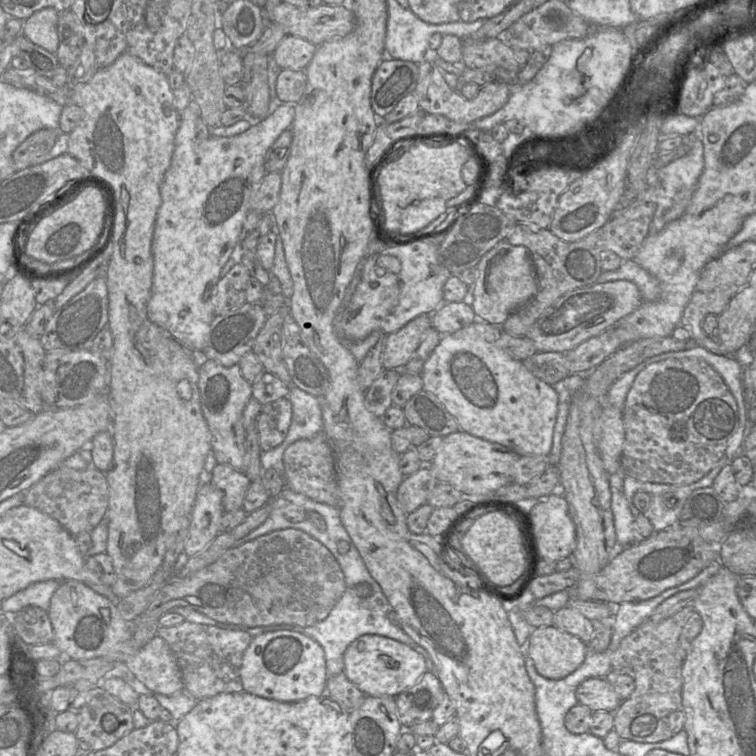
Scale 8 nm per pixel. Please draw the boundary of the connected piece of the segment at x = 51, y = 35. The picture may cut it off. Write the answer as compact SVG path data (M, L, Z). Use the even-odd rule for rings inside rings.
M46 7L36 11L24 21L22 34L32 43L55 54L59 46L57 23L58 11Z

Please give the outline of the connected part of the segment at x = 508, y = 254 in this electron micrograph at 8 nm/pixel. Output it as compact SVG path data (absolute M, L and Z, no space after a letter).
M507 240L497 243L475 267L476 280L470 286L470 305L476 316L494 326L502 326L512 312L529 302L538 292L534 264L529 250L524 246L513 246Z

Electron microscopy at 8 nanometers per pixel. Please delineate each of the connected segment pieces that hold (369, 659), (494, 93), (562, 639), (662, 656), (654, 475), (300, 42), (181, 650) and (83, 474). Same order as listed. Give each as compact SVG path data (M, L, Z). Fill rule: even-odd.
M365 634L353 641L344 653L347 678L366 696L396 697L414 686L427 671L425 659L418 652L392 638Z
M430 59L418 63L419 74L414 90L419 107L423 113L441 114L455 122L474 123L502 108L509 99L510 85L505 82L489 82L480 87L473 99L466 99L458 90L452 89L445 81L438 66Z
M542 626L533 628L525 652L532 658L536 670L541 676L559 680L574 672L584 662L587 644L555 626Z
M689 605L661 622L648 618L626 636L611 655L612 670L627 674L635 681L632 694L613 713L613 729L621 740L657 743L672 738L683 729L682 666L685 651L679 644L679 637L692 611L693 606Z
M674 358L655 362L635 378L623 406L625 441L621 468L640 482L688 485L702 479L722 458L739 423L736 400L721 375L702 359Z
M286 35L272 56L281 69L305 70L313 59L316 48L317 46L303 38Z
M185 620L172 627L159 627L157 635L170 646L180 667L184 691L197 700L221 693L244 691L241 666L245 650L253 637L244 631L233 631Z
M60 465L47 473L24 493L24 504L51 516L73 536L83 532L91 532L105 517L107 518L109 487L106 473L93 465L89 465L85 470L76 470Z

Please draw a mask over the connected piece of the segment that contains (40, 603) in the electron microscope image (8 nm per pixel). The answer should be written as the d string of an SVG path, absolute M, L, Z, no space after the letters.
M46 580L36 582L1 602L1 610L13 615L27 606L36 606L45 611L49 610L50 601L61 582Z

